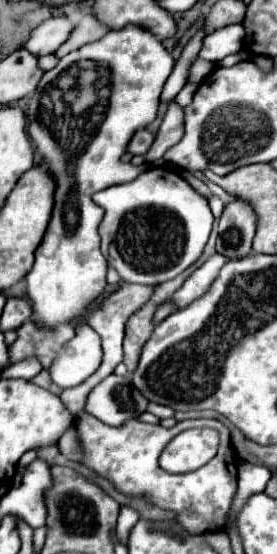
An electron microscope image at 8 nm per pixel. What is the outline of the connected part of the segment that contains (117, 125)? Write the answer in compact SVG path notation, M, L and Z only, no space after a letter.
M128 25L120 31L108 31L104 39L62 57L58 65L72 65L84 59L102 61L110 67L112 93L100 121L90 121L86 119L88 115L76 115L72 105L64 103L64 95L60 95L60 91L54 95L54 89L58 89L54 87L56 67L42 75L26 109L28 135L36 145L36 151L42 155L46 171L56 183L52 217L46 235L36 249L36 263L26 275L28 299L34 311L32 319L46 325L76 319L88 311L88 305L100 297L106 285L108 263L100 251L98 235L104 211L92 201L92 193L136 179L144 171L144 167L124 163L120 157L126 153L126 145L132 135L154 121L162 87L174 67L174 59L162 43L150 31L136 25Z

